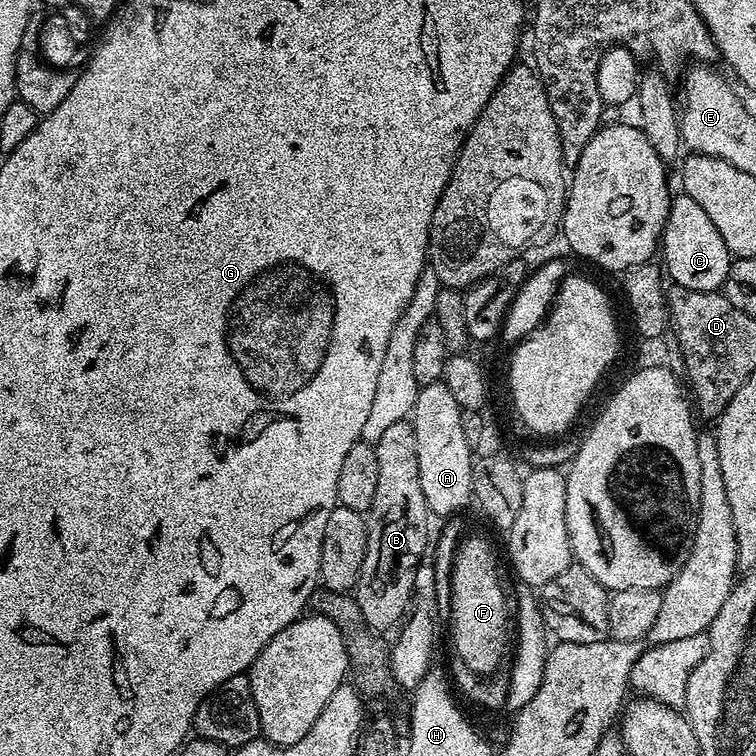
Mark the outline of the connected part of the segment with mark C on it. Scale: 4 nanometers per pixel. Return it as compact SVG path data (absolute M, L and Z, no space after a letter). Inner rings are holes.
M683 194L673 199L668 211L668 221L662 237L662 256L663 252L662 264L667 279L675 287L686 290L714 292L723 289L734 263L726 242L722 242L722 234L714 230L714 222L710 222L710 217L702 211L698 202L694 202L694 198Z

